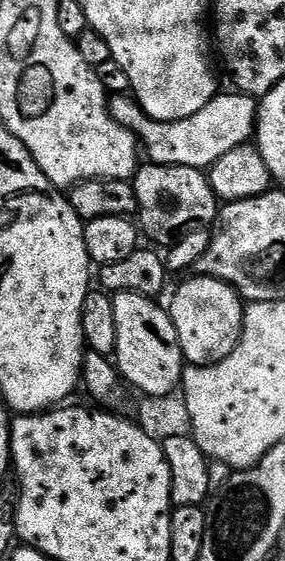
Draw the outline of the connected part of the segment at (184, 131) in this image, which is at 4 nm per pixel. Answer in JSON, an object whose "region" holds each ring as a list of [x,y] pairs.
{"region":[[[219,92],[195,116],[178,122],[157,122],[149,118],[132,97],[113,96],[108,99],[109,115],[123,128],[136,134],[150,163],[155,166],[196,166],[208,168],[219,156],[227,156],[231,148],[246,145],[257,129],[258,99],[236,92]]]}

